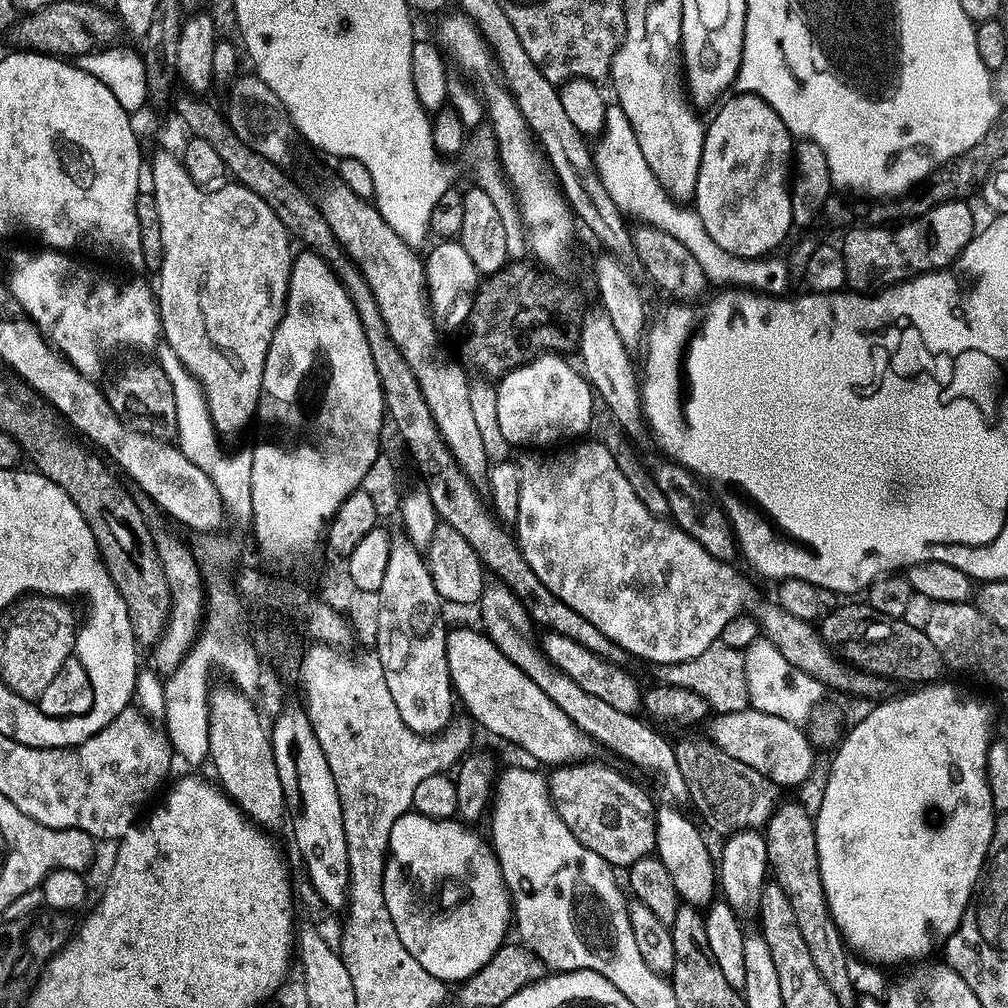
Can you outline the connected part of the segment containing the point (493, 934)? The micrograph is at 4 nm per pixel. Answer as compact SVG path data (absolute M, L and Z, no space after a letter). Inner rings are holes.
M415 810L398 818L393 833L390 835L390 855L387 857L384 869L385 896L386 905L389 906L395 929L398 930L398 937L402 938L406 950L418 960L419 965L427 973L432 974L436 979L443 980L448 986L459 985L461 982L470 979L474 974L478 974L478 970L486 967L494 958L494 954L498 954L498 950L504 947L509 939L508 928L510 932L514 924L512 893L508 891L508 883L504 880L503 870L500 869L500 857L496 855L493 845L485 837L484 840L476 833L476 830L463 822L457 822L455 819L435 820L434 818L426 818Z

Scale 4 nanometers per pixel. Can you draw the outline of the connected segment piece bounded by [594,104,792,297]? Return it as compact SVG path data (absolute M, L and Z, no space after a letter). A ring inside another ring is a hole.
M609 105L605 130L598 143L600 144L594 152L596 169L603 185L606 186L607 193L620 211L629 217L640 218L636 220L660 229L680 241L697 259L711 285L718 285L718 288L761 292L764 295L778 297L783 297L787 293L785 291L792 282L791 268L787 259L771 256L750 260L726 253L707 233L702 218L695 209L679 206L679 203L667 193L648 166L641 147L636 142L633 128L628 121L625 121L625 111L620 105Z

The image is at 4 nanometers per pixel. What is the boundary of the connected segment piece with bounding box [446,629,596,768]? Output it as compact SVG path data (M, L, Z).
M453 629L447 633L446 642L453 689L459 701L461 698L469 714L484 729L524 750L536 761L550 766L549 768L569 767L593 757L591 755L596 750L595 741L585 735L536 682L512 660L506 658L485 633L468 629Z

